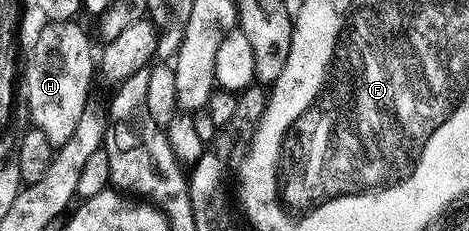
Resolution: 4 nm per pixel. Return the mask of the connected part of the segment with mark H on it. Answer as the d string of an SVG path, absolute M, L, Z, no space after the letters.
M78 21L45 24L47 27L34 39L26 61L26 107L33 126L55 147L63 147L76 133L76 124L87 118L86 102L96 75L96 47L90 44Z

